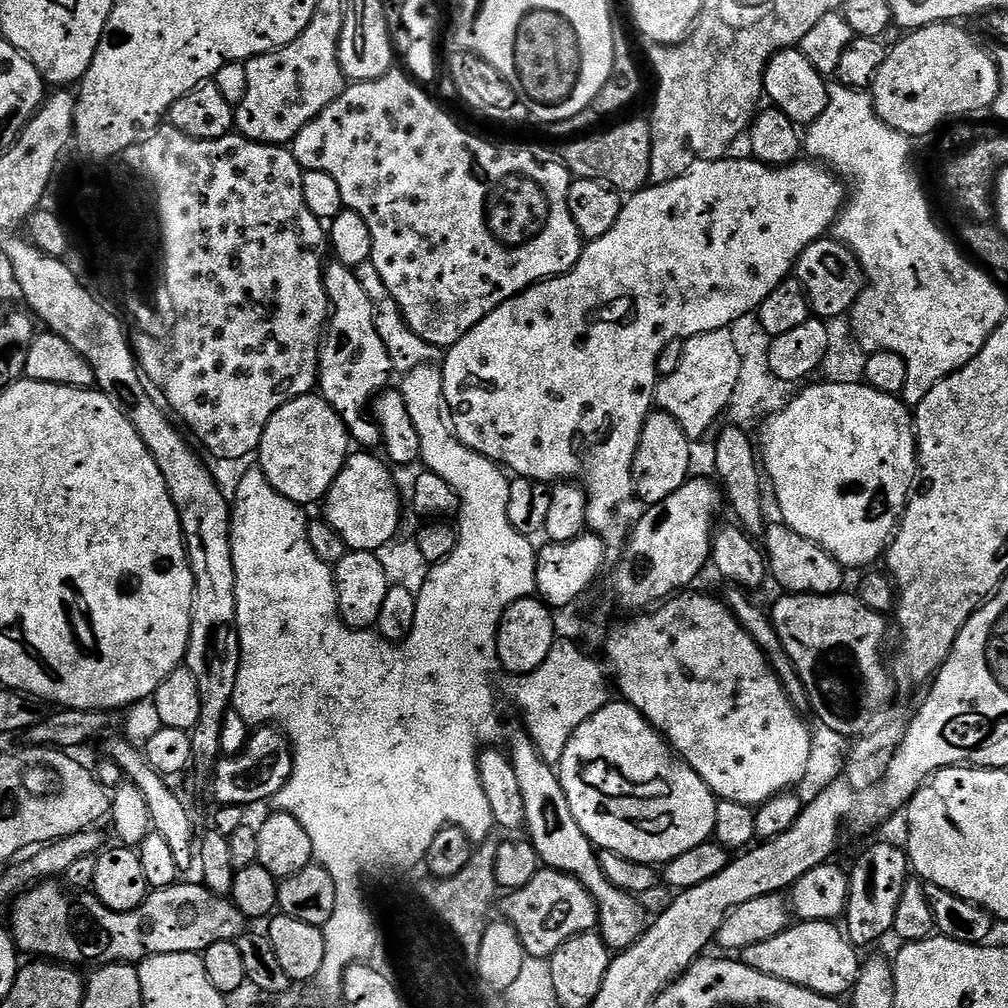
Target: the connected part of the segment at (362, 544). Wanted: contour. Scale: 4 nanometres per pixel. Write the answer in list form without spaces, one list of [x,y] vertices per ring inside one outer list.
[[[356,451],[345,460],[338,478],[334,478],[322,504],[325,512],[323,515],[349,549],[376,553],[383,543],[397,539],[399,532],[396,531],[400,528],[400,496],[388,473],[389,465],[379,455],[372,456],[376,454],[371,451]]]

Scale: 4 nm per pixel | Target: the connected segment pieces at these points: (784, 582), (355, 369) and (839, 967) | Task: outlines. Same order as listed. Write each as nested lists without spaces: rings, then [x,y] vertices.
[[[783,522],[775,523],[769,523],[762,533],[762,547],[768,557],[771,579],[777,580],[788,594],[834,596],[843,593],[845,568],[829,552],[822,550],[822,546],[802,538],[802,534],[790,530]]]
[[[329,263],[324,269],[324,289],[328,295],[330,315],[326,331],[320,345],[320,366],[318,369],[318,392],[332,409],[342,418],[348,427],[348,435],[357,445],[372,450],[381,443],[380,426],[370,415],[370,405],[381,392],[389,387],[388,375],[393,375],[394,369],[390,362],[390,354],[386,346],[378,338],[378,330],[374,322],[374,306],[370,298],[366,298],[366,290],[362,290],[362,282],[358,282],[355,271],[345,264]]]
[[[833,921],[793,923],[778,938],[769,938],[767,942],[758,942],[742,953],[743,963],[762,974],[777,976],[799,988],[808,988],[823,996],[837,998],[851,993],[856,979],[860,976],[862,960],[857,949],[848,941],[847,935]]]

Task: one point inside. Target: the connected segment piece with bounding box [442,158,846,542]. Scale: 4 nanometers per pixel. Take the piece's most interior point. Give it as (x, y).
(558, 382)

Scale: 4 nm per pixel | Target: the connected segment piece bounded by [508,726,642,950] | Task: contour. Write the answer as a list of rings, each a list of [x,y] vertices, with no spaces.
[[[517,726],[508,736],[508,744],[512,747],[510,759],[515,777],[522,789],[522,803],[526,806],[524,828],[528,832],[527,839],[537,852],[539,863],[545,868],[553,868],[574,877],[588,891],[598,905],[598,931],[609,949],[629,948],[642,935],[637,897],[618,890],[618,886],[614,886],[610,878],[602,874],[598,849],[590,842],[590,838],[586,838],[586,834],[582,834],[582,826],[574,822],[574,814],[570,814],[570,802],[566,802],[557,769],[540,757],[527,731]]]

